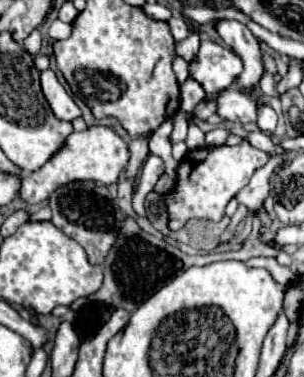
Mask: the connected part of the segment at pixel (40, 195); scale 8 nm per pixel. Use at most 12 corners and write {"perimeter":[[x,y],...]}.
{"perimeter":[[109,126],[69,134],[23,178],[27,204],[67,182],[113,184],[129,148]]}

